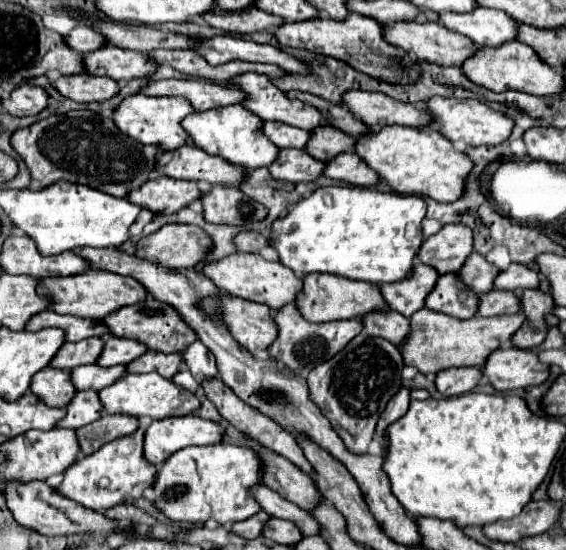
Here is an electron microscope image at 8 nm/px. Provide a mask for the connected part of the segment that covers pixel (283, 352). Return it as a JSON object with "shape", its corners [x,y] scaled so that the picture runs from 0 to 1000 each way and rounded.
{"shape":[[[505,555],[498,565],[484,569],[484,584],[491,591],[491,616],[473,635],[481,649],[488,649],[495,660],[502,660],[509,671],[530,678],[534,671],[555,671],[562,660],[572,660],[576,653],[587,653],[597,638],[604,638],[636,602],[640,584],[636,580],[615,580],[615,584],[583,584],[583,587],[548,587],[541,584],[527,558]]]}

